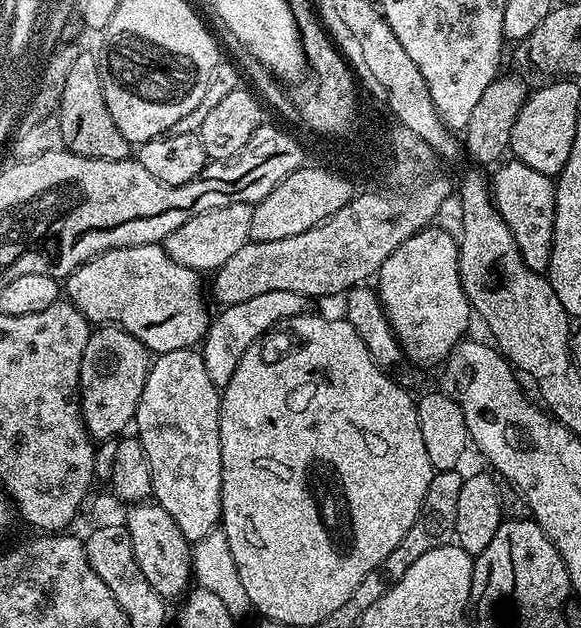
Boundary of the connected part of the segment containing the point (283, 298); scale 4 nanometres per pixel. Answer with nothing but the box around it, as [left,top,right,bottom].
[200,293,307,388]

